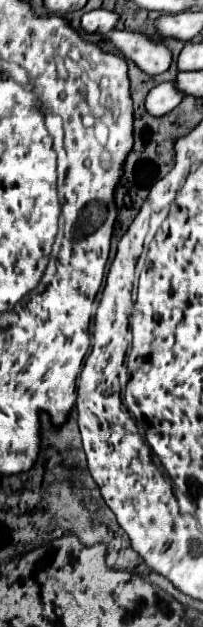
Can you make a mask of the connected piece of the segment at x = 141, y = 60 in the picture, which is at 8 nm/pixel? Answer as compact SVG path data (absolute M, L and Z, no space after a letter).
M112 30L108 34L108 40L136 66L140 66L142 72L156 76L170 68L172 64L172 52L162 44L156 42L150 34L144 32L130 32L130 30Z

